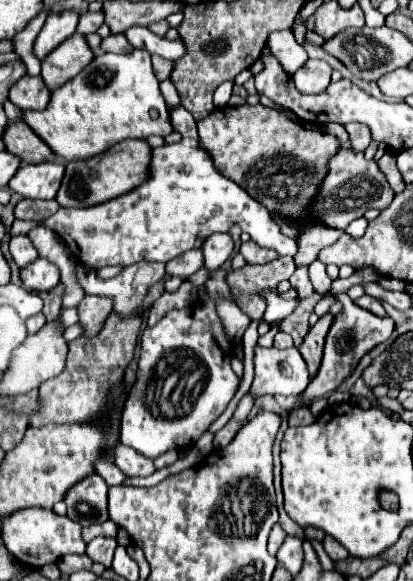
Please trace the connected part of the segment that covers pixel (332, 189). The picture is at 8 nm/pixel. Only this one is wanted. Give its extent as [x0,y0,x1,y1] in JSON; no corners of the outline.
[317,148,395,230]

